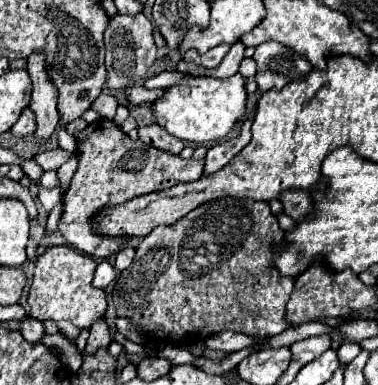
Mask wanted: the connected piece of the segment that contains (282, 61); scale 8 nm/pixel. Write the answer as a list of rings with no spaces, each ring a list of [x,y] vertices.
[[[264,43],[256,47],[254,59],[258,63],[256,83],[260,91],[282,89],[294,79],[306,77],[312,67],[306,59],[300,59],[294,51],[288,51],[280,43]]]

